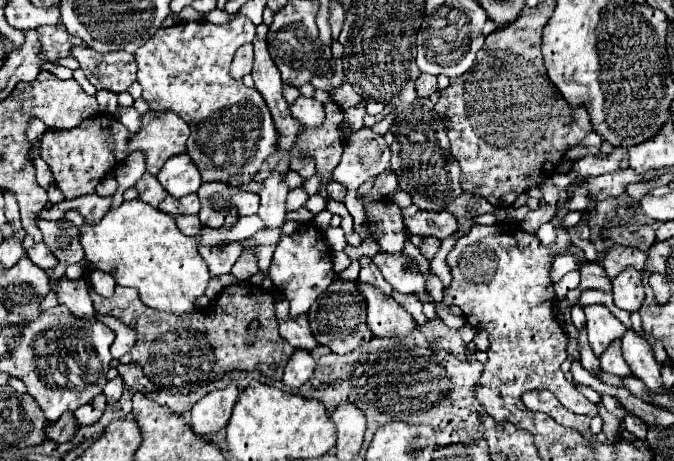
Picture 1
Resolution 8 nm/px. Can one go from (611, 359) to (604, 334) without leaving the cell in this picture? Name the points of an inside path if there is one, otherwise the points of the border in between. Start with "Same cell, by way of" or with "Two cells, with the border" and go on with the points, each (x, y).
Two cells, with the border (600, 359), (600, 356), (608, 349), (608, 346), (612, 345), (613, 341), (621, 341)

